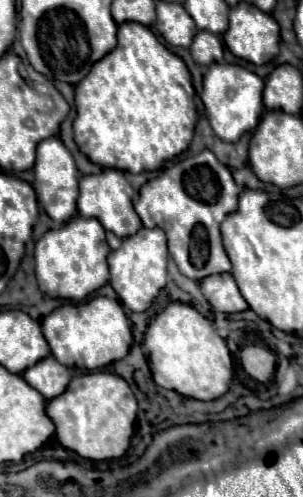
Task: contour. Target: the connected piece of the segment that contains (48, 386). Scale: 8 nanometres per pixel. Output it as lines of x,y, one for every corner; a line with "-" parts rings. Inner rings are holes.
47,356
45,360
41,360
41,364
27,368
23,378
27,380
29,386
37,388
37,392
41,392
47,400
51,400
65,392
71,380
71,370
59,364
53,356

